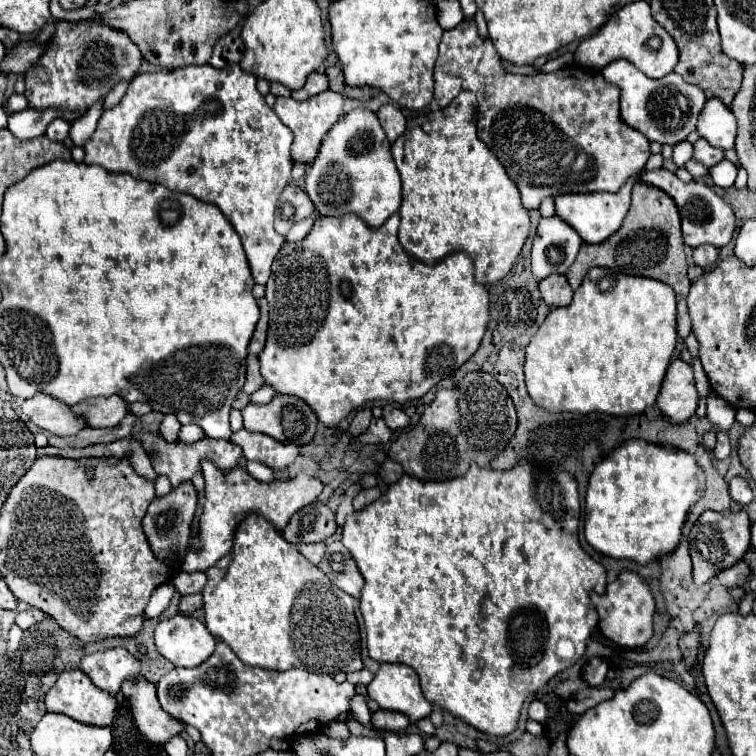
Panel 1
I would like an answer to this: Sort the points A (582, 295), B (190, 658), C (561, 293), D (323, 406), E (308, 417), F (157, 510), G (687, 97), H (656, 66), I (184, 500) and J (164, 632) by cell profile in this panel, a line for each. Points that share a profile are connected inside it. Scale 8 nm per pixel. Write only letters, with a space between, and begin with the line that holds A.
A
B J
C
D
E
F I
G
H

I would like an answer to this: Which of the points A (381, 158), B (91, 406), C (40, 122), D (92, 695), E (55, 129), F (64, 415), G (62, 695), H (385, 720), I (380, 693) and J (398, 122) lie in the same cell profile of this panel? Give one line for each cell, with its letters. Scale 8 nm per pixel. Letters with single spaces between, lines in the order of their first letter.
A
B
C
D G
E
F
H
I
J

